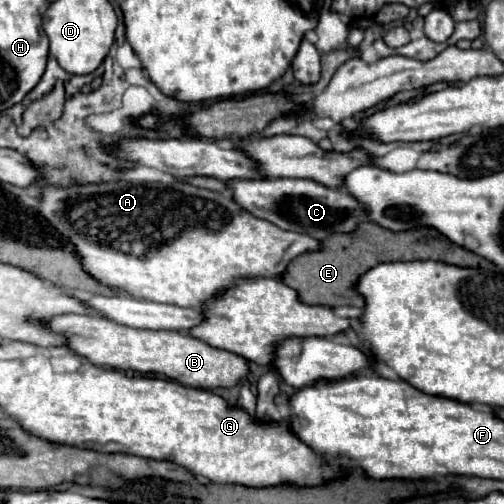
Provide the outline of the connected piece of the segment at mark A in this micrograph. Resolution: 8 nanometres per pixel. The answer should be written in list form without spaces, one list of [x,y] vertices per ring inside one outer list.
[[[105,182],[71,188],[45,188],[39,212],[49,224],[73,240],[85,272],[95,280],[117,288],[133,298],[151,302],[203,308],[209,300],[221,298],[241,278],[279,278],[285,274],[291,260],[305,252],[321,250],[321,242],[299,234],[281,232],[267,220],[253,216],[241,208],[229,190],[211,192],[191,184],[157,184],[157,182]]]

